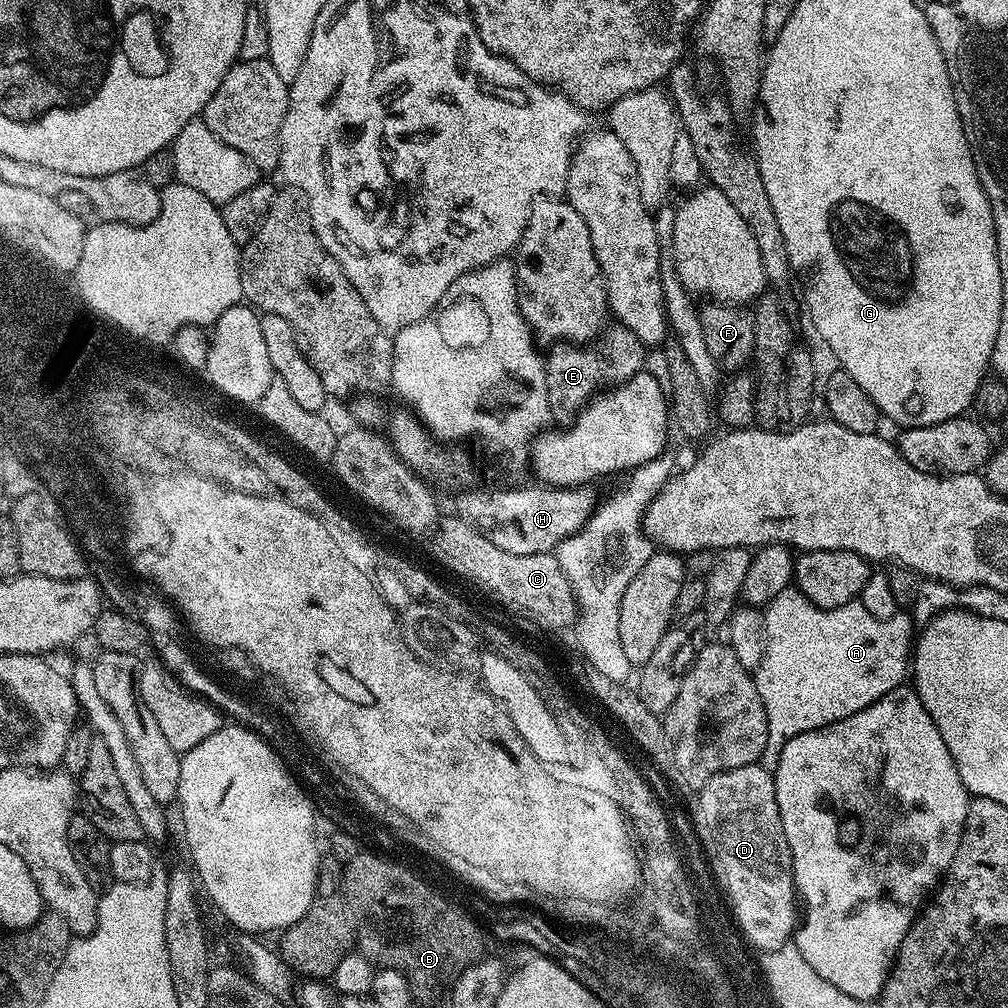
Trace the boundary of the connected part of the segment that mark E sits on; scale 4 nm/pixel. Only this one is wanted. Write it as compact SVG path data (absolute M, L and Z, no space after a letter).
M618 322L613 323L613 328L612 325L605 327L602 335L595 341L594 347L596 352L591 352L591 347L588 346L557 342L547 349L544 365L546 394L548 410L553 421L575 421L577 414L587 406L589 400L636 376L645 367L646 346Z

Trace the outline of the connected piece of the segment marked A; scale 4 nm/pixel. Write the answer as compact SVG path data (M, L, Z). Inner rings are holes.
M797 590L778 594L778 598L774 598L766 605L763 613L766 622L766 654L762 654L762 662L754 670L754 679L758 686L758 694L766 706L766 714L768 715L768 737L766 738L766 750L762 757L762 763L767 772L775 773L778 758L782 754L782 746L786 746L786 742L790 738L794 738L798 734L806 734L810 730L825 728L842 718L850 718L850 714L858 714L862 710L866 710L866 706L878 702L878 698L882 698L882 694L899 688L905 683L904 672L906 676L910 668L910 640L908 644L908 635L911 634L912 630L914 632L914 623L911 615L908 614L898 614L889 620L879 620L874 618L874 614L870 614L870 610L866 610L866 606L862 606L858 602L838 606L836 609L822 609L818 605L812 604L803 593Z

